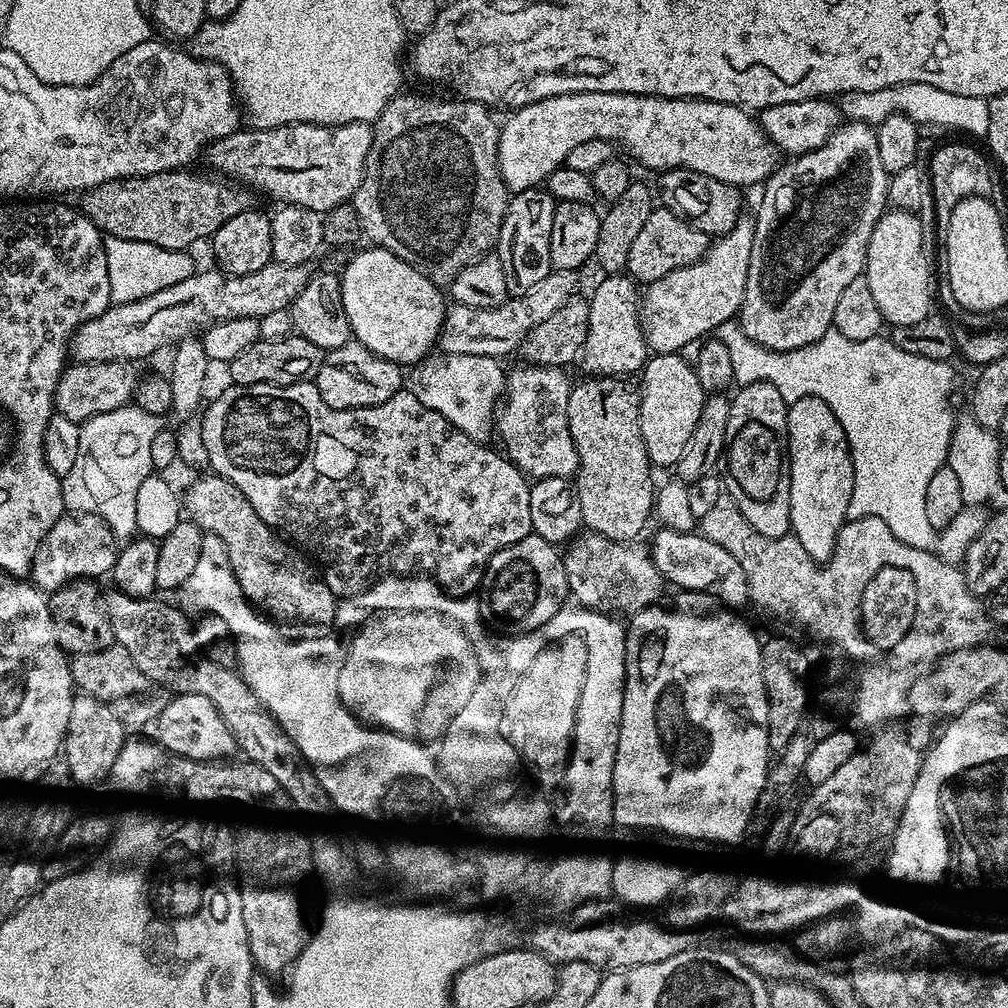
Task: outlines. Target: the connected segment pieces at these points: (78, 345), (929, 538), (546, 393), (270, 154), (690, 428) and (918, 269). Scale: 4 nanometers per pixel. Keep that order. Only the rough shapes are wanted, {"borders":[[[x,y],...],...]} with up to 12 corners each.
{"borders":[[[308,264],[197,270],[112,304],[68,342],[78,364],[144,360],[210,324],[288,308]],[[729,322],[737,385],[815,396],[854,462],[848,520],[935,549],[926,486],[958,419],[951,363],[829,330],[771,352]],[[564,368],[509,371],[494,426],[533,481],[575,477]],[[372,124],[245,127],[211,171],[318,213],[351,201]],[[675,352],[639,377],[648,459],[671,469],[698,426],[706,393]],[[885,211],[864,279],[885,325],[933,311],[932,264],[914,212]]]}

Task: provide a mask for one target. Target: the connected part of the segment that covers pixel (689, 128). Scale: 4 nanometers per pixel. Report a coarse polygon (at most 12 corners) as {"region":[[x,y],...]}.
{"region":[[621,92],[530,102],[500,124],[512,194],[574,146],[763,185],[782,160],[738,104]]}

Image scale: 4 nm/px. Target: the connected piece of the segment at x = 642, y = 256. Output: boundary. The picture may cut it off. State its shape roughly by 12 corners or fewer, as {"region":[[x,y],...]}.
{"region":[[653,207],[626,272],[647,286],[698,262],[705,232]]}

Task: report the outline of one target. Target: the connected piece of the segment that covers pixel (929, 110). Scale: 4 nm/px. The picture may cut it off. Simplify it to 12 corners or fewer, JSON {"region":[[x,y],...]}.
{"region":[[926,82],[845,92],[852,122],[881,124],[897,112],[918,126],[987,137],[988,102]]}

